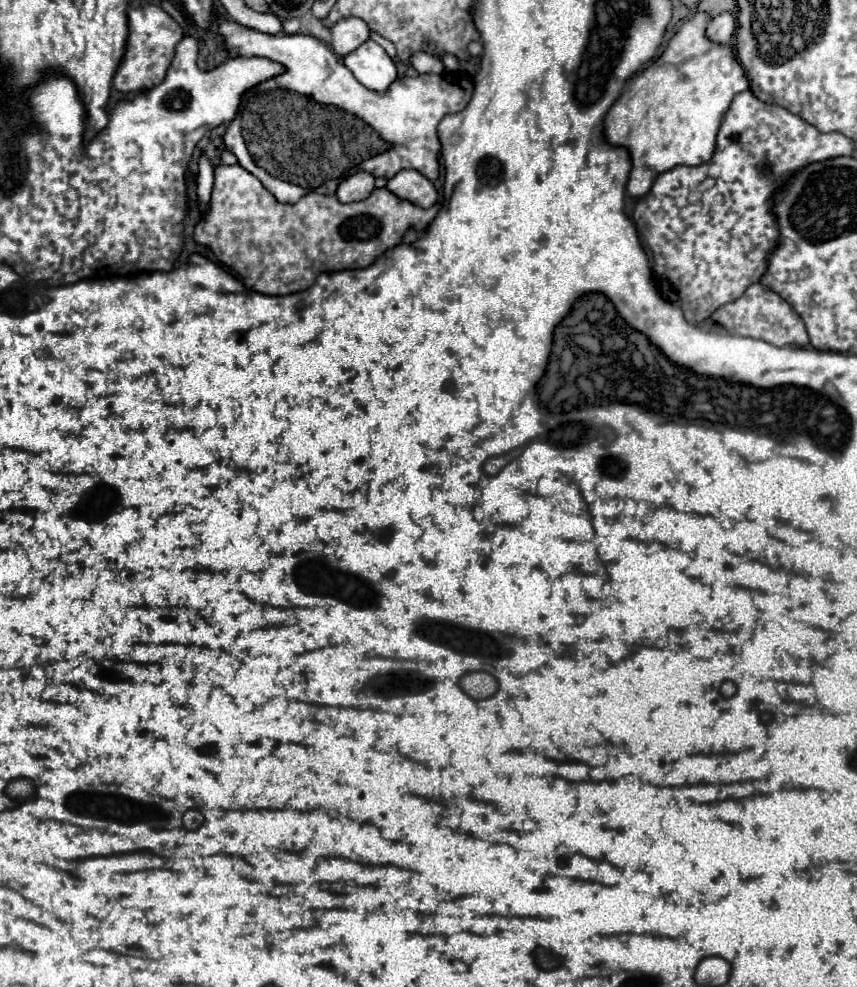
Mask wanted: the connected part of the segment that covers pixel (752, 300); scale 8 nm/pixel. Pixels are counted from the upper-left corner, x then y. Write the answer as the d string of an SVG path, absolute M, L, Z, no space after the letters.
M761 284L749 286L739 300L721 306L717 312L713 312L711 320L715 324L723 326L729 334L761 338L775 346L787 346L787 344L789 346L807 346L809 344L809 336L807 336L805 324L799 318L799 314L781 296L763 288Z

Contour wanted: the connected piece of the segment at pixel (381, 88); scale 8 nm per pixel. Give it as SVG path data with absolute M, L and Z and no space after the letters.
M367 40L355 52L347 54L343 58L343 64L353 72L353 76L365 88L375 90L379 94L387 92L389 86L393 84L393 80L397 80L395 62L373 40Z

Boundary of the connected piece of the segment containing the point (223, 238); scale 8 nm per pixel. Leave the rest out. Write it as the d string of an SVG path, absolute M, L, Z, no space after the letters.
M223 164L215 168L211 208L195 226L195 240L203 246L209 246L219 262L233 268L249 290L269 296L283 296L307 290L309 286L315 284L321 272L365 268L373 264L377 256L381 256L389 248L395 248L409 228L425 232L427 226L437 216L439 208L441 204L421 208L409 200L393 196L393 192L389 192L387 188L375 188L369 198L349 204L339 202L335 194L315 194L315 192L303 196L297 204L281 204L245 168L241 168L239 164L235 166Z

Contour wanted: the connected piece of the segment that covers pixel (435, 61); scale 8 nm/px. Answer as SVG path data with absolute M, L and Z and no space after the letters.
M417 52L411 56L411 64L419 74L441 74L443 72L443 64L439 58L425 54L425 52Z

